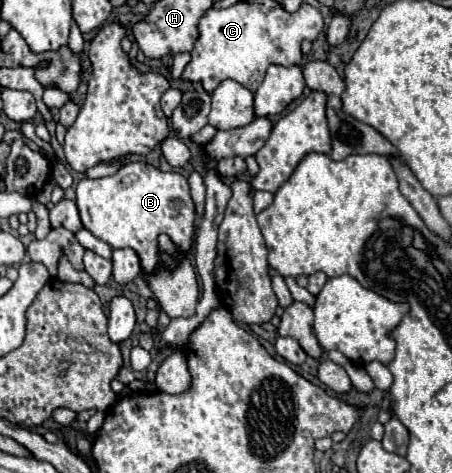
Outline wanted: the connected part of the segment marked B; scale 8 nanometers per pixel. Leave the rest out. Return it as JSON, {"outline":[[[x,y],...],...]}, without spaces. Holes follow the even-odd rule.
{"outline":[[[131,162],[127,166],[121,166],[113,176],[107,176],[107,178],[97,178],[97,180],[83,178],[78,183],[75,192],[75,204],[79,208],[83,226],[91,234],[95,234],[99,240],[107,242],[111,248],[135,250],[141,260],[143,270],[157,270],[157,266],[165,270],[175,270],[179,264],[179,258],[185,256],[193,246],[195,220],[197,220],[195,202],[191,200],[187,178],[177,172],[161,172],[159,168],[153,168],[145,162]],[[159,234],[167,234],[173,240],[173,244],[177,246],[177,256],[163,256],[163,252],[159,252],[159,244],[157,244]]]}

